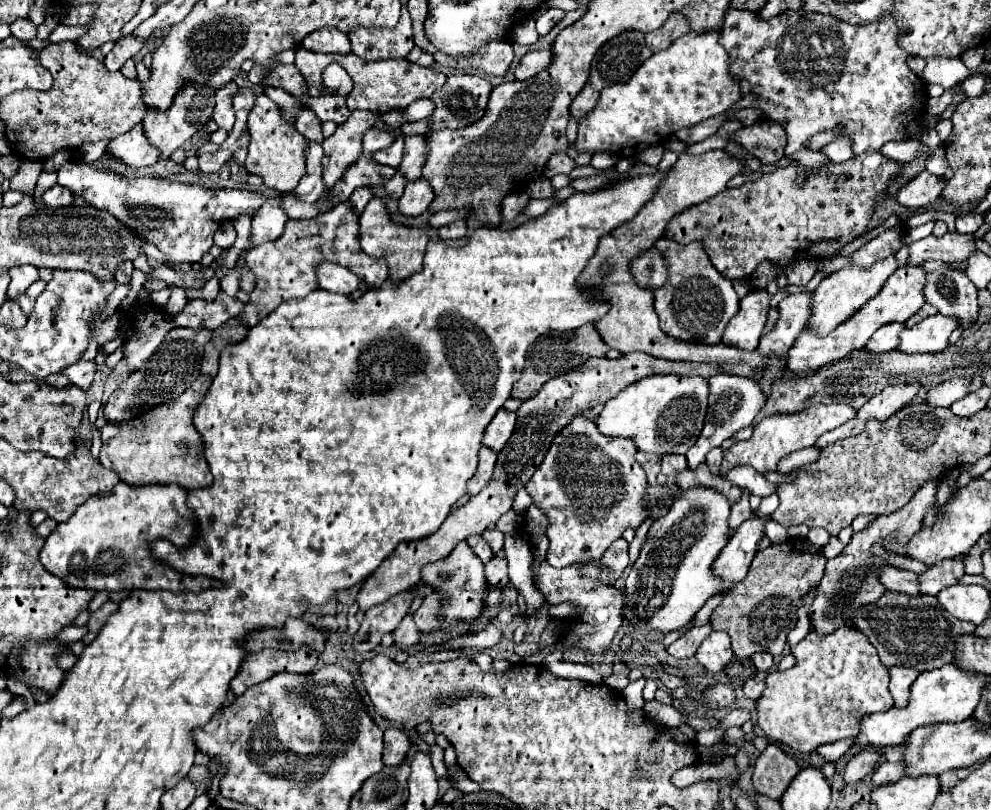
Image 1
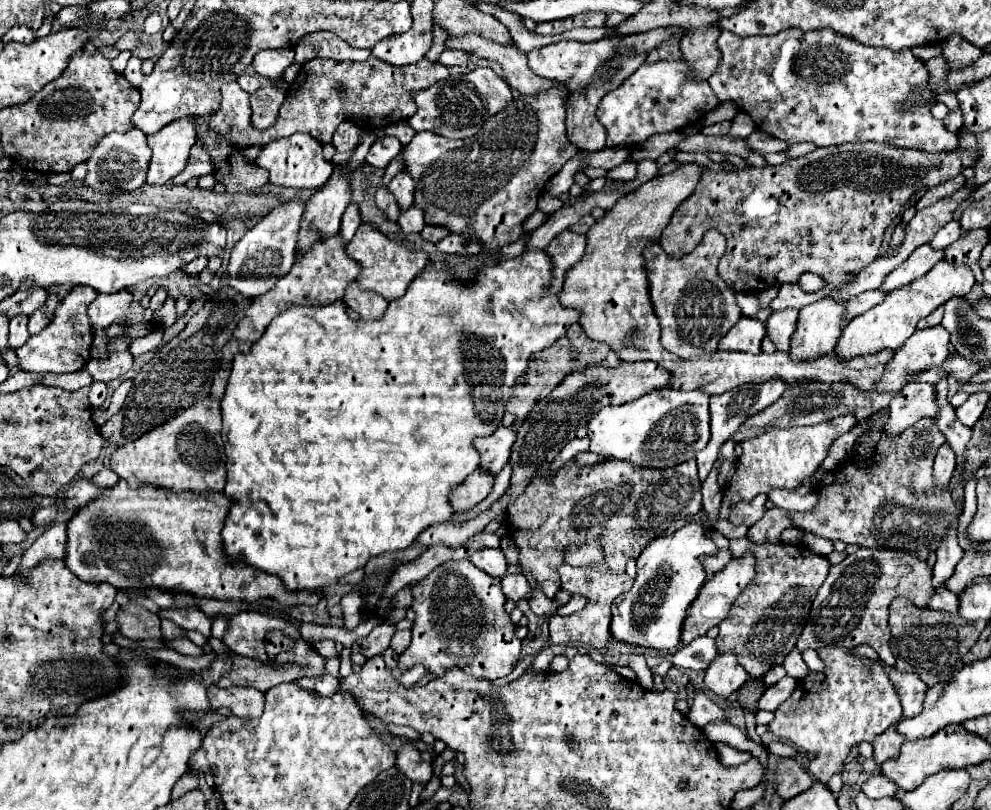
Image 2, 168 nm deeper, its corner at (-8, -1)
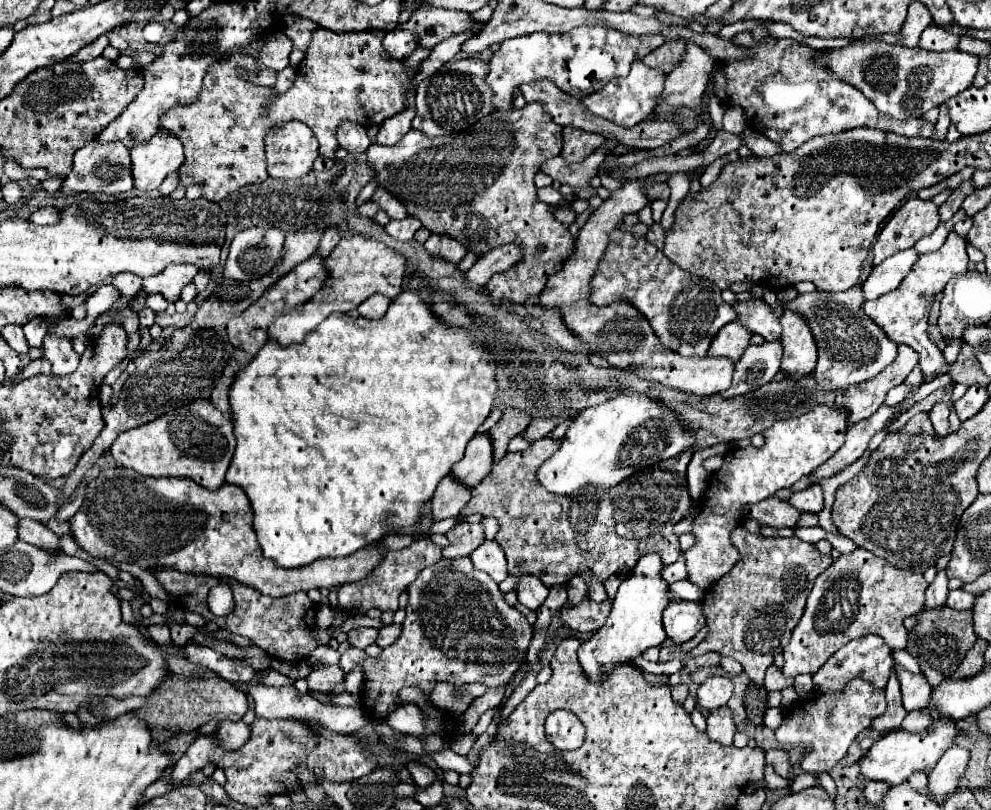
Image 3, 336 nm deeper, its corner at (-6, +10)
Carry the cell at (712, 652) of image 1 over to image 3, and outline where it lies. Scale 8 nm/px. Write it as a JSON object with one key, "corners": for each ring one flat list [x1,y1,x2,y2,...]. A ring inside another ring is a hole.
{"corners":[[728,675,708,677,698,689,698,705,704,707,706,711,718,709,728,703,728,699,732,697,732,689,734,685]]}

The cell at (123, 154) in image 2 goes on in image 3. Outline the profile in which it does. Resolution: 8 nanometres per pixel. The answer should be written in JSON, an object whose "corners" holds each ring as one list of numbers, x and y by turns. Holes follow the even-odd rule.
{"corners":[[98,139,88,141,82,149,74,153,74,167,70,175,64,179,60,191,76,193,76,191,90,191,90,193,124,193,134,187,132,179,132,159,130,149,122,141,102,143]]}

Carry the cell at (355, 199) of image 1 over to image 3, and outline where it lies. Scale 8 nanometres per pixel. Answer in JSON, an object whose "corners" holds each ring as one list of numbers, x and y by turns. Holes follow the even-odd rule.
{"corners":[[330,227,330,229,326,229,326,233,324,233,324,237,322,237,320,245,318,245,318,253,326,257,326,255,338,245,340,239,342,239,342,237,340,237,340,229,338,229,338,227]]}

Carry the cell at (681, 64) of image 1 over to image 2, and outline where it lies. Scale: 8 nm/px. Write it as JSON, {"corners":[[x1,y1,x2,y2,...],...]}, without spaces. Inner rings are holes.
{"corners":[[684,60,652,62,652,64,644,62,628,80,624,80,624,84,620,88,608,92,602,98,602,102,598,104,598,112,596,112,598,120,602,122,602,126,608,132,608,146,634,146,638,142,644,142,652,134,680,130,684,126,700,122,700,116,704,116,706,112,716,108,718,100,716,100,712,88,708,84,692,80,692,76,688,76,686,68,688,66,686,66]]}

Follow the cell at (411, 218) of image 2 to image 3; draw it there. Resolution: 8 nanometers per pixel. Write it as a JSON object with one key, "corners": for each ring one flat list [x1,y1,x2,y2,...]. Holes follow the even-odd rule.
{"corners":[[404,217,404,219,394,219,394,221,390,221,384,229,386,229,386,233,392,235,394,239,410,241,420,227,422,227,422,225,420,225,420,221,418,221,416,217]]}

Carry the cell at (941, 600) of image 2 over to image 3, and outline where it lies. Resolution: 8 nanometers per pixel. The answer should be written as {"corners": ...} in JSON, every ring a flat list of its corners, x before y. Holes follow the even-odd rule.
{"corners":[[964,589,950,591,948,599,946,599,946,605,952,607,952,609,970,609,974,605,974,595,966,593]]}

